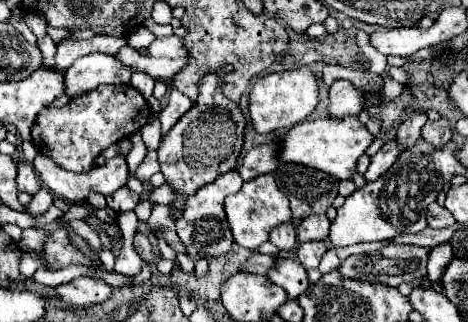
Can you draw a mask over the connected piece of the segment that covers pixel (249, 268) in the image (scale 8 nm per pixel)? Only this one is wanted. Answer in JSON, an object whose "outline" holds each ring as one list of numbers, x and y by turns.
{"outline":[[254,253,252,257,246,259,246,263,240,265,238,271,244,271,244,273,262,273,266,275,268,269,276,263,276,257,274,255,260,255,260,253]]}

